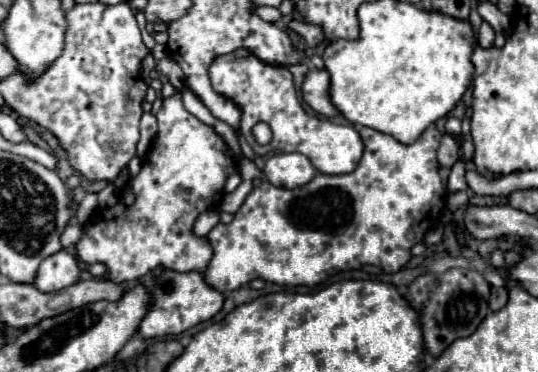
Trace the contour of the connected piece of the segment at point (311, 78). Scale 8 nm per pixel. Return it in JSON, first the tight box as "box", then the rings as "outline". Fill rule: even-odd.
{"box":[301,70,337,118],"outline":[[[309,70],[305,74],[305,80],[301,84],[301,94],[307,106],[311,106],[315,112],[333,118],[337,110],[333,108],[329,100],[329,74],[325,70]]]}

